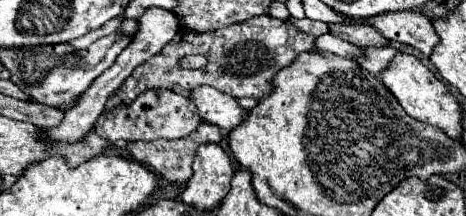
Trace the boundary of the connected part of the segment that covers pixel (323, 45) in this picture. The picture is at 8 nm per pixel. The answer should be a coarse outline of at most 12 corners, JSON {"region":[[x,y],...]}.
{"region":[[331,34],[315,40],[317,50],[357,58],[357,46]]}

